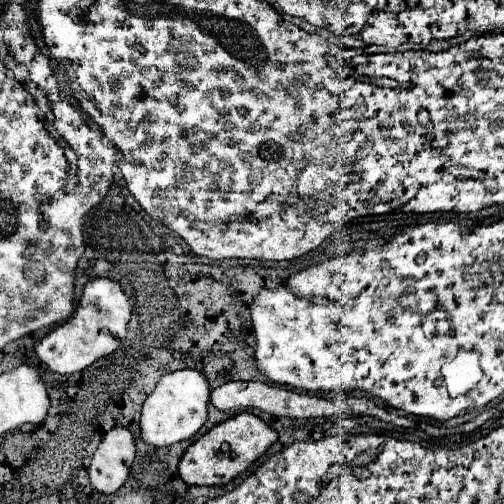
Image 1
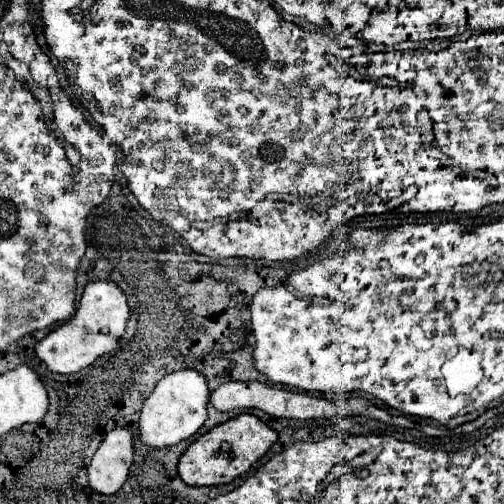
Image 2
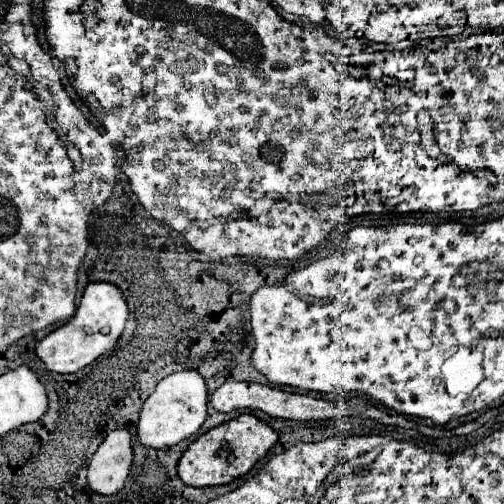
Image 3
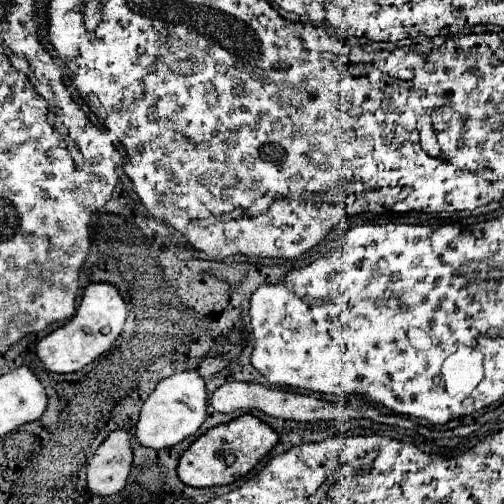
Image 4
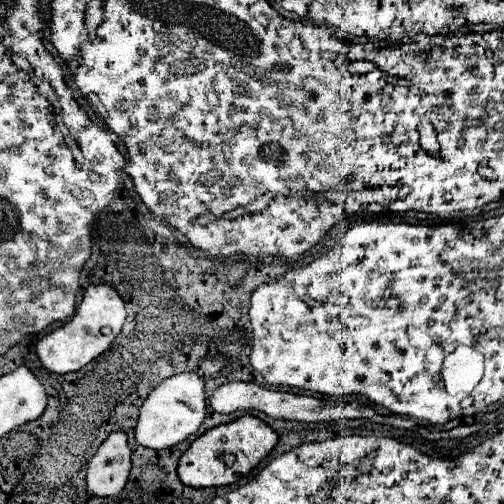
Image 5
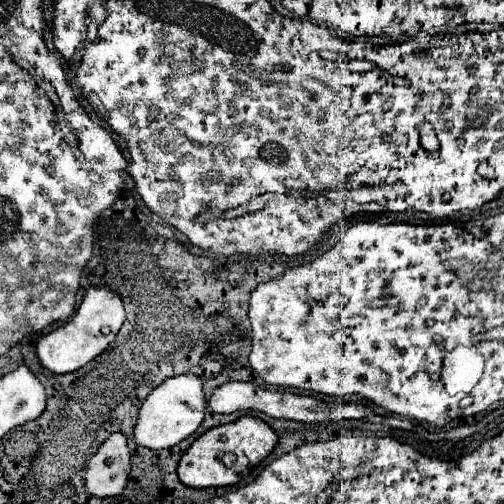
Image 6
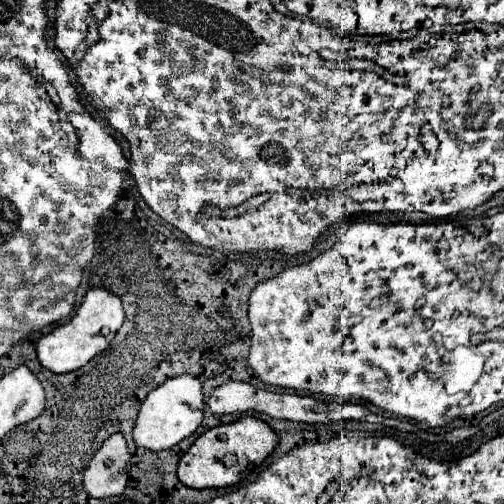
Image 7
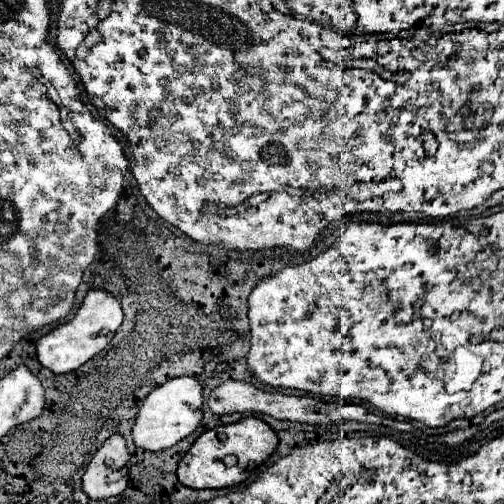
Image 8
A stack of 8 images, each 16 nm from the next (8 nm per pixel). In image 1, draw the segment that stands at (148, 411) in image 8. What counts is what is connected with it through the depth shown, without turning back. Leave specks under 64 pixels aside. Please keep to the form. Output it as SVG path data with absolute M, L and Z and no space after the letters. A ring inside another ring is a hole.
M196 370L166 372L142 406L140 418L142 440L150 446L160 448L172 446L176 442L194 436L208 420L208 404L210 404L210 384L202 372Z

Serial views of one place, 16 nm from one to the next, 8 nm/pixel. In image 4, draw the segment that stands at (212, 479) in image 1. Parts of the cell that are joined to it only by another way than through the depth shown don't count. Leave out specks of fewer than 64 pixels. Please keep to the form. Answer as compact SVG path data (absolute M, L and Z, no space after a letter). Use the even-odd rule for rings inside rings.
M242 414L196 438L178 462L178 476L184 484L194 488L232 484L236 478L246 476L272 450L276 442L278 442L278 434L266 422L258 420L252 414ZM232 456L234 460L228 462L228 458Z

